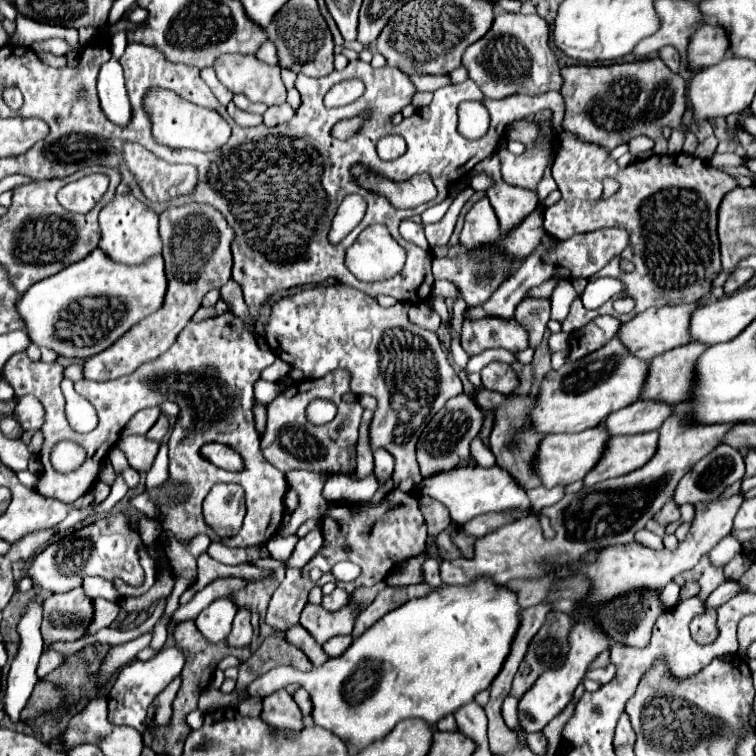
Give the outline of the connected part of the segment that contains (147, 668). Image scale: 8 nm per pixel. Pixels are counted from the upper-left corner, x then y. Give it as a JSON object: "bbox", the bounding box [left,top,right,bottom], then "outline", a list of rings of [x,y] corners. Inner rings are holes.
{"bbox":[108,644,184,734],"outline":[[[166,644],[154,658],[150,658],[146,662],[134,660],[134,662],[126,664],[124,668],[120,668],[120,672],[116,674],[116,680],[110,688],[110,696],[108,696],[108,714],[110,714],[112,724],[124,724],[124,726],[136,728],[140,734],[144,734],[146,732],[146,722],[144,722],[146,708],[176,676],[180,676],[182,666],[184,666],[182,652],[176,646]]]}

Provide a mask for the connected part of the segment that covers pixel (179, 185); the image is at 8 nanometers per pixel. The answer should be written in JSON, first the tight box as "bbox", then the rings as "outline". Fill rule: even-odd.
{"bbox":[122,142,198,202],"outline":[[[126,142],[122,160],[134,175],[145,197],[151,202],[166,202],[178,196],[188,196],[196,190],[196,180],[198,172],[194,166],[184,166],[181,164],[169,164],[156,158],[152,152],[148,152],[144,146],[136,142]]]}

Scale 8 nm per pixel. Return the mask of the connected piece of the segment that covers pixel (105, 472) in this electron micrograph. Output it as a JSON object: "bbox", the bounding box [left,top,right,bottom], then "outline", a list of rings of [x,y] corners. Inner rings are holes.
{"bbox":[98,462,116,486],"outline":[[[110,462],[100,464],[100,476],[98,476],[98,480],[104,480],[104,484],[108,484],[108,486],[114,484],[114,480],[116,480],[116,472],[114,472],[114,468],[112,468]]]}

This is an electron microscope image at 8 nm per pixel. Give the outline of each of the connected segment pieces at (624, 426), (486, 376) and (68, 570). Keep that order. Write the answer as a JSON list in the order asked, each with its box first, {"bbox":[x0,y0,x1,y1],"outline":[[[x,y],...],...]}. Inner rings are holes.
[{"bbox":[602,400,672,436],"outline":[[[638,400],[618,412],[612,412],[612,416],[608,416],[602,424],[604,428],[608,428],[610,436],[640,434],[640,432],[658,430],[660,424],[670,416],[670,412],[672,412],[670,404]]]},{"bbox":[480,362,518,394],"outline":[[[490,362],[486,368],[482,368],[480,376],[482,376],[484,388],[496,390],[496,392],[502,392],[502,394],[512,392],[518,386],[516,374],[504,362]]]},{"bbox":[28,514,144,592],"outline":[[[106,514],[96,518],[92,524],[82,526],[76,532],[66,534],[58,542],[50,544],[44,554],[38,554],[32,558],[28,566],[28,576],[36,586],[48,592],[68,592],[84,580],[84,576],[100,574],[106,580],[122,578],[126,584],[140,586],[144,582],[144,571],[138,562],[136,548],[140,546],[140,536],[132,528],[130,520],[124,514]],[[40,556],[44,560],[40,562]]]}]

